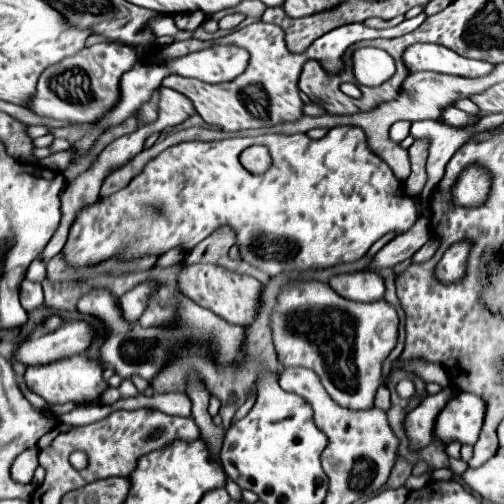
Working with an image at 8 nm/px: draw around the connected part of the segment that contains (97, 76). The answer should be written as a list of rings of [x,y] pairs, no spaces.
[[[93,44],[77,56],[69,56],[59,64],[45,68],[45,72],[39,76],[37,94],[31,100],[31,110],[49,118],[95,124],[117,104],[119,80],[129,68],[133,68],[135,62],[137,54],[127,44]]]

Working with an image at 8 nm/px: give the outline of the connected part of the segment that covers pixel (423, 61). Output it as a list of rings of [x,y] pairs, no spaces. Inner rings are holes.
[[[414,44],[403,53],[403,61],[410,73],[419,70],[433,70],[441,74],[455,74],[455,76],[467,76],[477,78],[493,72],[493,64],[481,62],[481,60],[469,60],[445,46],[433,46],[433,44]]]

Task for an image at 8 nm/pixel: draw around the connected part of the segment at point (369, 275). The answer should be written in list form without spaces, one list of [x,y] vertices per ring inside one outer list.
[[[373,270],[337,274],[329,280],[329,286],[339,296],[345,296],[347,300],[355,300],[355,302],[381,300],[385,294],[385,282],[379,276],[379,272]]]

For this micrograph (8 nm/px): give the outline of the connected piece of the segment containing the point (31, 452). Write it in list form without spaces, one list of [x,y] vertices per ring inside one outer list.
[[[33,446],[33,448],[27,448],[25,452],[21,452],[21,454],[15,458],[15,462],[13,462],[13,466],[11,466],[11,478],[13,478],[15,482],[29,484],[29,482],[33,480],[33,472],[35,472],[35,468],[39,466],[37,454],[39,454],[39,450],[37,450],[37,446]]]

